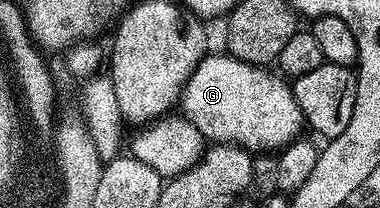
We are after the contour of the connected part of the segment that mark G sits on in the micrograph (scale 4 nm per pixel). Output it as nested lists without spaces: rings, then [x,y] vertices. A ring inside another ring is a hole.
[[[225,52],[207,53],[182,89],[181,113],[189,122],[196,124],[203,138],[211,143],[240,146],[251,152],[280,152],[303,133],[304,119],[291,83],[271,70],[262,64],[242,62]]]

